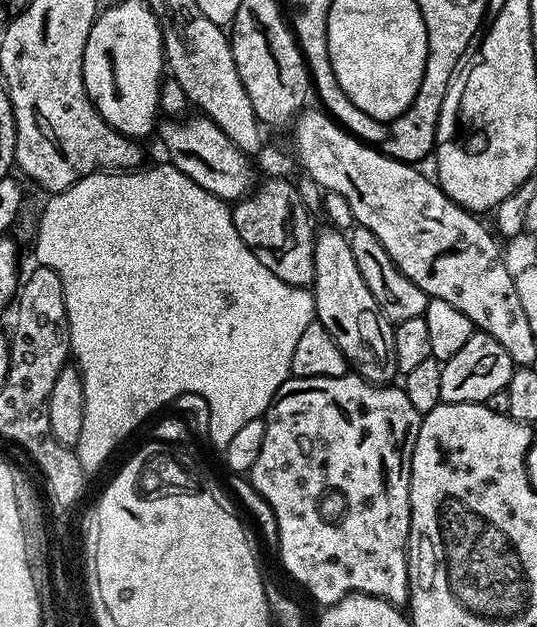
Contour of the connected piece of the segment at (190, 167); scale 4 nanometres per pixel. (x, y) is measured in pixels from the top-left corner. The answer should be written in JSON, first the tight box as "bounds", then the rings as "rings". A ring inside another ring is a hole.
{"bounds":[158,116,253,204],"rings":[[[203,116],[185,117],[183,120],[164,120],[159,123],[158,135],[164,150],[168,153],[167,161],[176,166],[194,184],[206,188],[216,198],[222,198],[232,204],[245,197],[253,189],[252,166],[249,155],[240,149],[214,124]]]}

